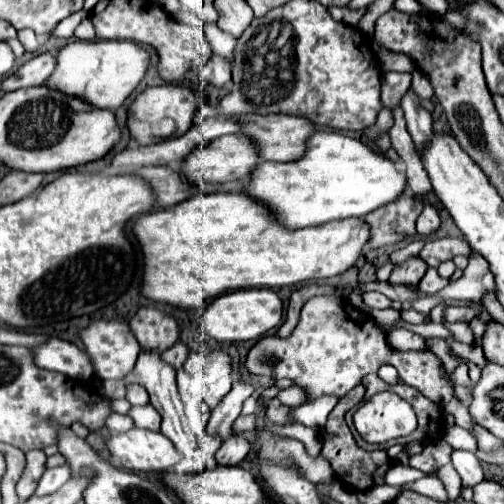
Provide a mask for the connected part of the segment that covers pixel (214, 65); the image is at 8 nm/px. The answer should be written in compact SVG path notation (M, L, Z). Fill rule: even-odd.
M214 54L212 60L204 66L200 78L204 84L210 84L214 88L226 88L230 84L230 78L232 78L230 76L230 64L224 58Z

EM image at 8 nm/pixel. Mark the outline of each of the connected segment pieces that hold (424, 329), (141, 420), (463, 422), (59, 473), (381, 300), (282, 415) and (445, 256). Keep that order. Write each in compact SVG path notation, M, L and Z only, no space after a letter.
M400 321L397 327L406 328L422 336L425 339L428 339L431 337L442 337L446 339L453 339L452 333L450 332L450 330L448 330L443 324L436 324L431 322L428 324L422 324L422 325L412 325L404 321Z
M134 406L130 416L134 418L136 426L138 428L146 428L146 430L152 430L152 432L160 432L160 422L162 422L162 416L156 412L154 406Z
M456 394L452 396L452 402L448 402L446 412L454 416L454 422L456 422L458 426L462 426L462 428L466 428L466 430L472 428L472 416L470 416L470 412L468 412L468 406L462 404Z
M56 466L56 468L46 468L44 476L40 478L38 482L38 488L36 488L36 496L46 496L46 494L52 494L56 492L64 482L70 480L70 468L68 466Z
M364 292L362 298L372 308L390 308L390 300L380 292Z
M272 398L268 400L268 408L266 408L266 416L270 422L274 424L292 424L294 420L290 418L290 408L280 404L278 398Z
M442 238L442 240L430 240L426 242L426 246L420 252L420 258L428 264L428 266L438 266L446 260L452 260L456 254L462 254L466 258L470 258L472 250L464 240L458 238Z

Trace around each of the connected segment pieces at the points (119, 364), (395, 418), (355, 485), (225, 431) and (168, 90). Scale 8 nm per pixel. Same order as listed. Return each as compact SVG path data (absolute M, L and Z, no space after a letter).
M118 319L92 322L80 332L80 338L90 354L98 378L112 380L114 376L128 376L132 372L140 346L128 324Z
M384 392L370 398L354 414L354 424L366 442L386 442L414 432L416 414L408 402Z
M359 384L338 401L336 408L332 410L332 414L328 416L326 426L324 426L324 432L322 432L322 452L320 452L322 458L326 458L330 462L334 474L338 476L338 480L344 486L348 486L352 490L358 490L358 492L370 490L374 486L382 486L386 470L390 470L394 466L394 464L390 464L388 454L386 454L386 464L364 464L364 462L370 462L370 456L366 458L366 452L356 446L356 442L352 438L352 432L350 432L348 424L344 422L344 414L363 400L365 391L366 389L363 384Z
M234 380L230 394L226 394L226 398L222 398L222 402L211 412L207 432L218 434L223 441L226 440L232 433L234 421L241 414L244 400L252 396L252 392L254 392L252 384L244 380Z
M178 84L146 88L130 104L126 126L130 130L130 136L142 146L156 144L160 138L172 138L172 136L176 138L186 134L186 130L190 130L190 126L194 124L194 114L198 110L198 104L200 104L200 94L194 88L186 88Z

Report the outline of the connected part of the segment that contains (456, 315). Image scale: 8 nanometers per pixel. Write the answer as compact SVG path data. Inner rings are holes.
M472 302L470 306L450 306L446 310L446 322L470 322L478 316L478 310L482 310L482 304Z

